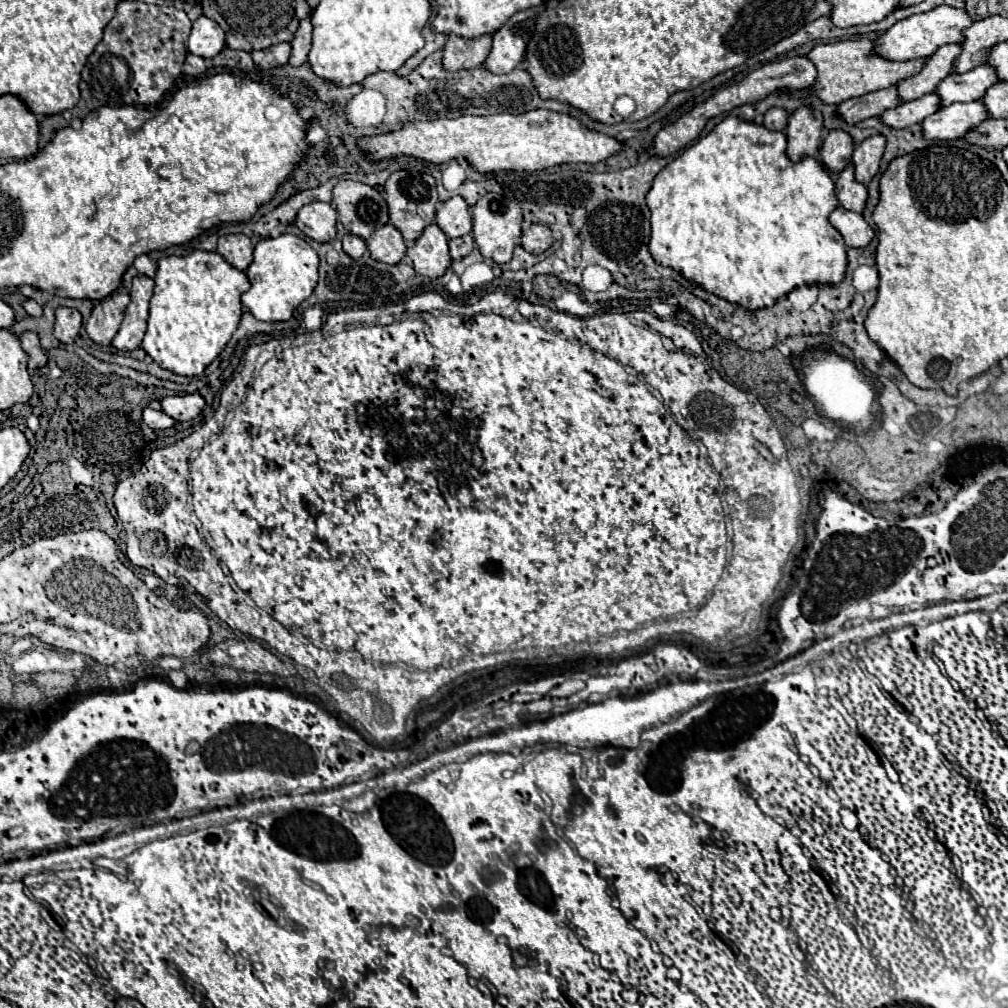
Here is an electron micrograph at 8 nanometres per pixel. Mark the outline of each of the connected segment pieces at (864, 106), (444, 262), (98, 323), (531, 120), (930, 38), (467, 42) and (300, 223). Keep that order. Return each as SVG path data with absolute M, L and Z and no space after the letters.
M889 87L889 89L873 91L855 99L847 99L839 105L837 113L841 113L841 117L847 123L855 125L863 119L883 115L889 107L897 107L897 103L903 103L901 99L897 99L897 87Z
M433 223L423 229L421 237L413 245L407 247L407 257L419 275L437 279L451 267L449 239L439 225Z
M113 293L97 303L85 325L89 337L99 345L109 345L113 341L113 335L117 335L121 329L121 319L125 317L127 305L129 293Z
M549 109L527 111L521 115L497 113L487 117L461 115L457 119L437 119L437 121L415 121L405 123L403 129L387 135L365 137L359 141L371 161L413 155L431 163L447 163L449 159L467 159L471 167L479 173L491 171L539 171L563 163L599 163L617 155L623 149L623 141L599 131L587 129L577 117L567 113L557 113Z
M939 5L933 11L911 15L909 19L901 19L899 23L895 23L889 31L885 31L885 35L875 39L875 53L885 59L891 59L891 61L909 61L909 59L917 59L917 57L929 57L941 45L961 43L961 33L971 23L973 23L973 19L969 19L969 13L965 9Z
M485 33L477 39L449 35L445 51L443 51L443 67L449 71L481 67L489 55L489 43L493 43L491 33Z
M313 201L297 213L295 225L315 241L333 241L335 239L337 211L323 201Z

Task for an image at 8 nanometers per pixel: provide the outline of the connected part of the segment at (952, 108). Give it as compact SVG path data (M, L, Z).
M953 103L923 121L923 135L927 139L959 139L965 137L965 131L973 131L973 127L981 125L985 119L989 119L985 103Z

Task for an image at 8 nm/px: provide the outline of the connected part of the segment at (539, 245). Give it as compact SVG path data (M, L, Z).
M529 223L525 225L523 229L523 235L521 235L521 247L529 253L545 253L553 243L553 235L551 235L551 229L547 225L541 225L541 223Z

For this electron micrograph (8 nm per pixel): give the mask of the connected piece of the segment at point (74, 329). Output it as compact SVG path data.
M57 307L55 317L57 317L55 331L53 331L55 337L63 345L71 345L81 329L81 313L77 309L71 309L71 307Z

